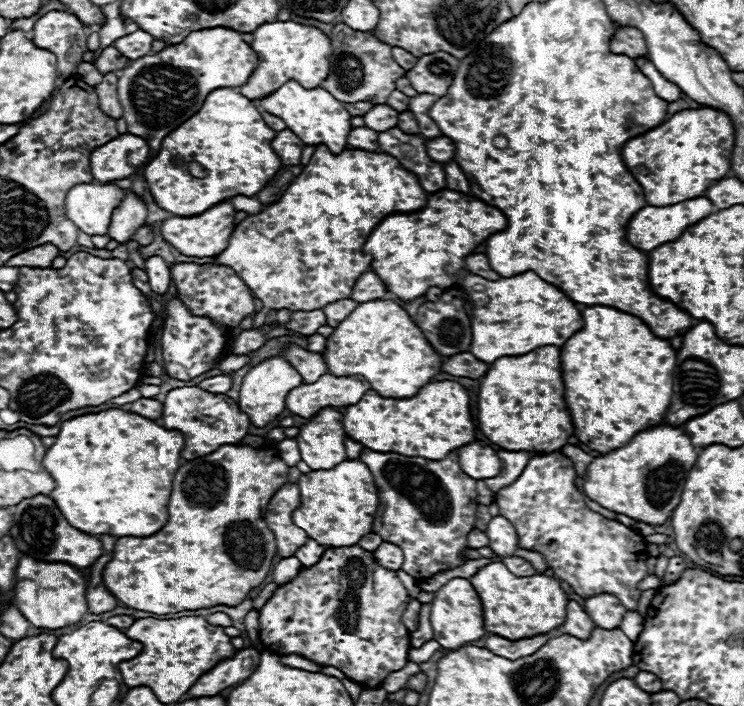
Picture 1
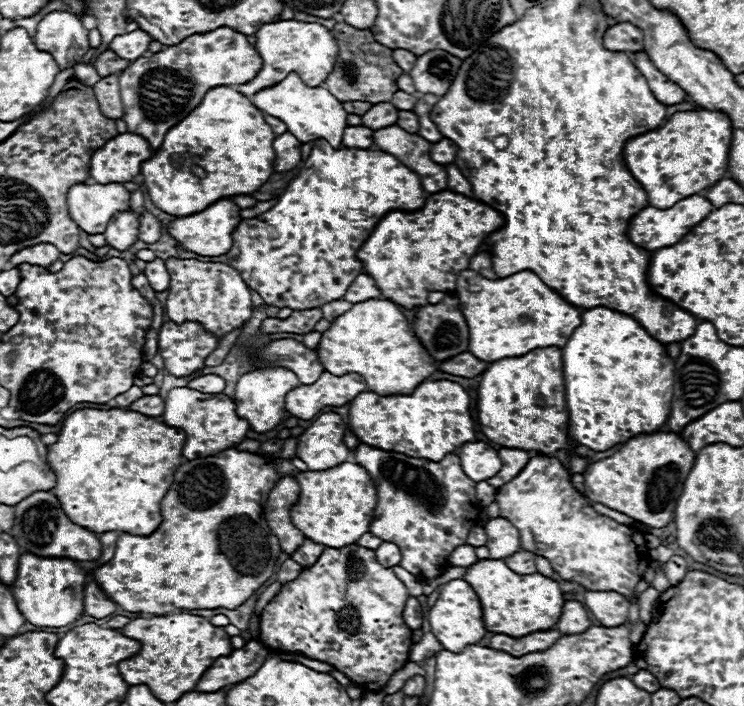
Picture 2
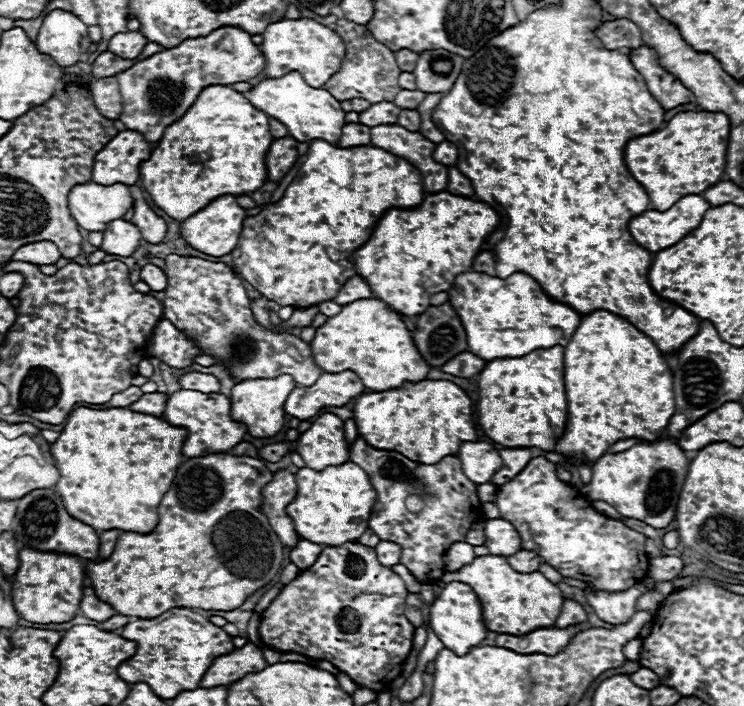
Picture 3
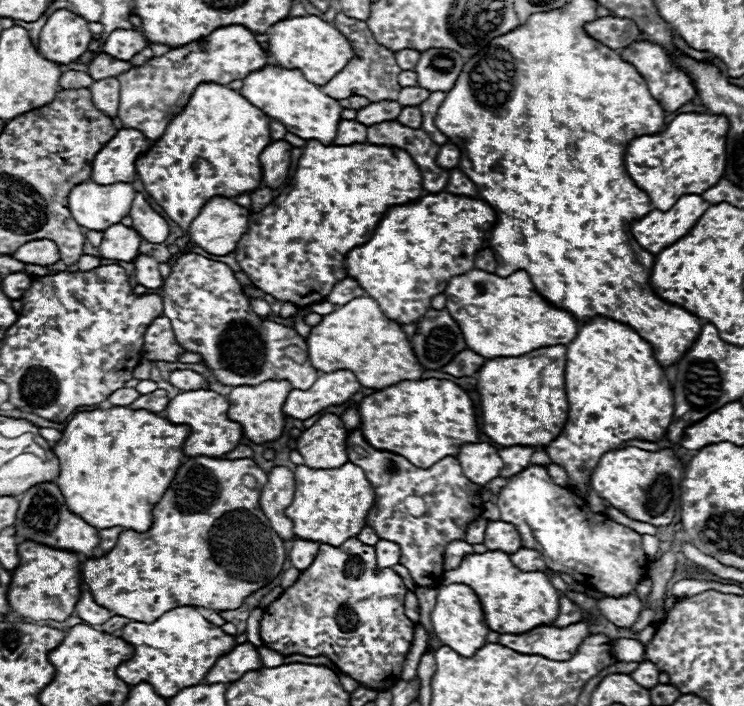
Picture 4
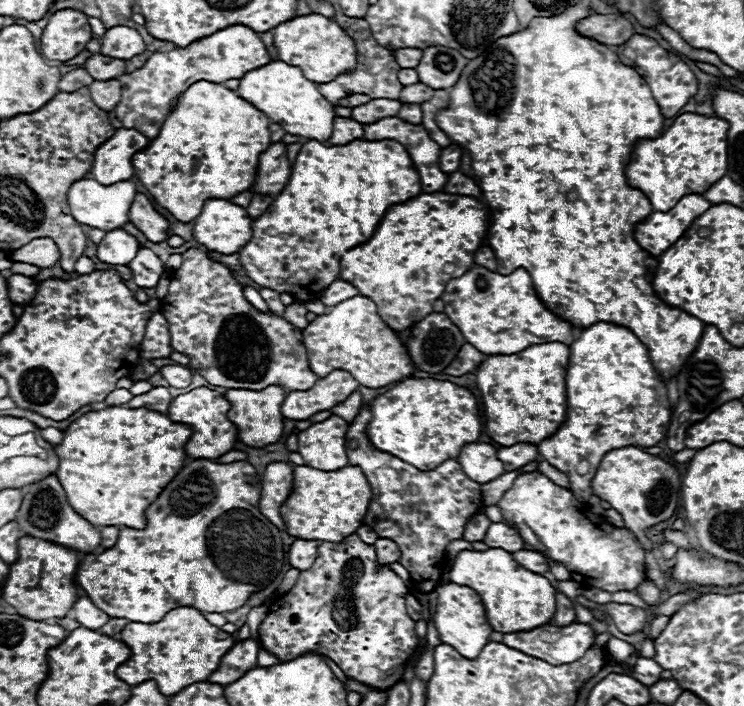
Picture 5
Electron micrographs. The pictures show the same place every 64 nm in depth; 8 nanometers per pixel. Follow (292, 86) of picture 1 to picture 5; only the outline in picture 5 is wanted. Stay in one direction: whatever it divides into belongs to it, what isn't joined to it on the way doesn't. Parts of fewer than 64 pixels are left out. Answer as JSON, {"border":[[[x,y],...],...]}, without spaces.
{"border":[[[270,62],[262,68],[250,70],[240,78],[236,94],[256,108],[260,108],[272,122],[280,124],[288,134],[316,138],[320,142],[328,140],[332,134],[332,120],[334,120],[334,106],[324,100],[318,92],[316,84],[304,78],[302,70],[284,62]]]}

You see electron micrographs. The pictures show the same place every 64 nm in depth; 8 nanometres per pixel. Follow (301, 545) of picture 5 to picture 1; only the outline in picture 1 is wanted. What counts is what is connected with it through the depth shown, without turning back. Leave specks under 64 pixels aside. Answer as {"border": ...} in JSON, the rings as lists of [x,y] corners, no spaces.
{"border":[[[308,538],[308,540],[306,540],[306,544],[304,544],[304,546],[300,546],[300,548],[296,550],[296,554],[294,554],[294,556],[300,560],[300,564],[302,564],[302,566],[310,568],[312,564],[316,564],[316,562],[320,560],[320,556],[324,554],[324,550],[326,550],[326,548],[324,548],[322,544],[316,544],[312,538]]]}

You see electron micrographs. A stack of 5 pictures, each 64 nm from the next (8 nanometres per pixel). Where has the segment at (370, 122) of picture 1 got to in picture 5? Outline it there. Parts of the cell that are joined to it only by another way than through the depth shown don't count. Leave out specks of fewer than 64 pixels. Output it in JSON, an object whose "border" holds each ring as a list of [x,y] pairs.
{"border":[[[386,98],[370,100],[366,104],[360,104],[360,106],[352,108],[352,120],[360,122],[360,124],[376,122],[376,120],[386,118],[386,116],[396,116],[400,106],[402,104],[398,100],[386,100]]]}

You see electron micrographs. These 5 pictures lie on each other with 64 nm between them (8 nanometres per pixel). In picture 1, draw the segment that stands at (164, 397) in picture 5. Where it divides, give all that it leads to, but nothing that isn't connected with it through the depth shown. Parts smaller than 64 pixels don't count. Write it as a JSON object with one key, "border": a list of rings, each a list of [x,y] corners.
{"border":[[[140,398],[128,406],[124,406],[128,412],[134,412],[134,414],[140,414],[144,418],[150,418],[150,420],[156,420],[160,418],[162,414],[162,402],[154,400],[154,398]]]}

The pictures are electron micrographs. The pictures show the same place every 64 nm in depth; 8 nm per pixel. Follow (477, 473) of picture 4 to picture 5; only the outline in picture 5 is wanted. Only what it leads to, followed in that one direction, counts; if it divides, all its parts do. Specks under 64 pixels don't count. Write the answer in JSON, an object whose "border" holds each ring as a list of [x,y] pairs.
{"border":[[[470,442],[462,448],[458,462],[466,476],[486,484],[504,474],[504,464],[496,456],[496,448],[486,442]]]}

